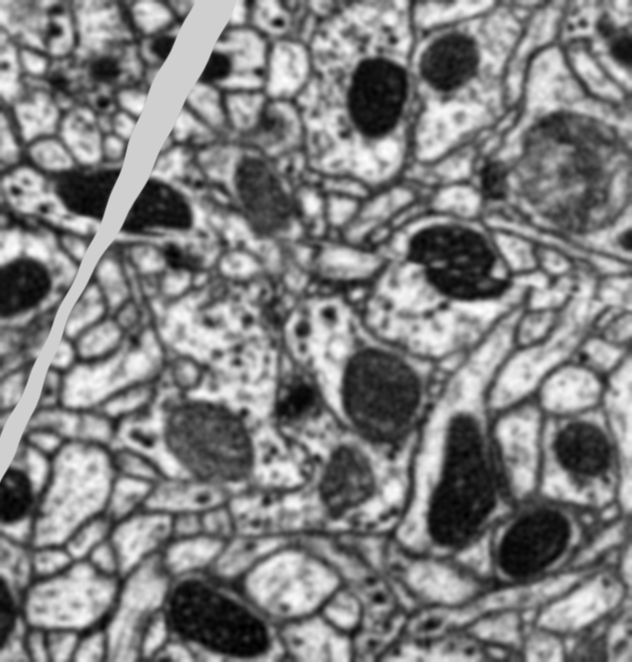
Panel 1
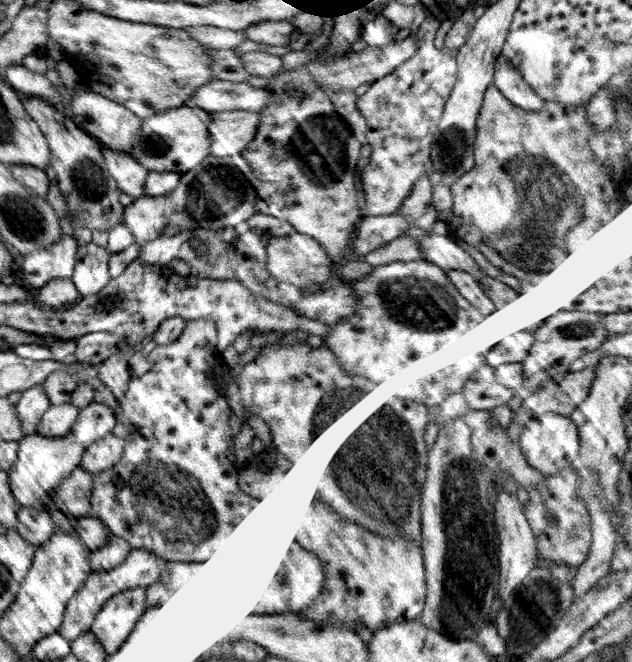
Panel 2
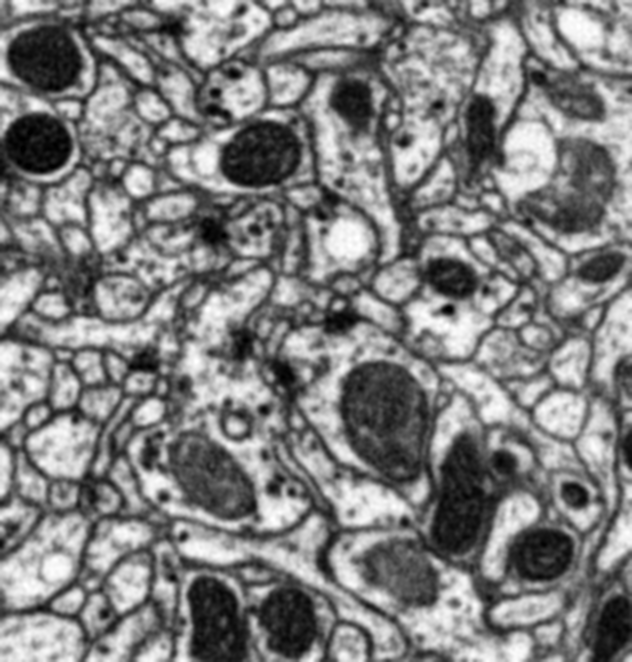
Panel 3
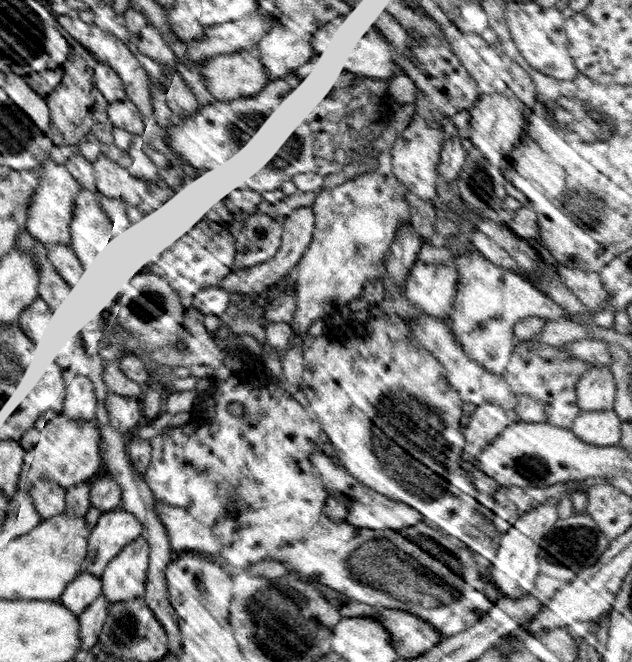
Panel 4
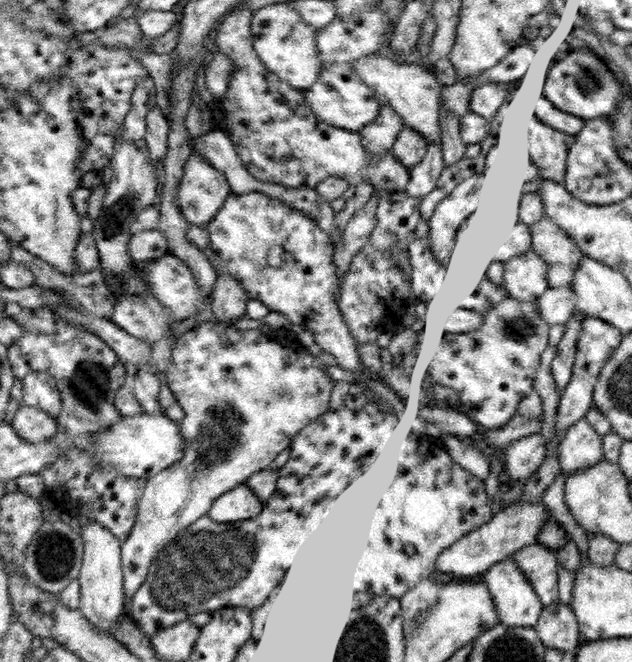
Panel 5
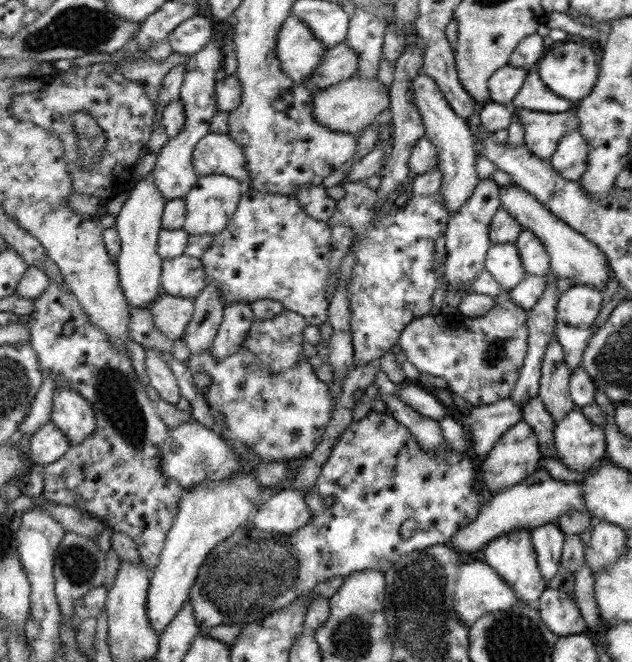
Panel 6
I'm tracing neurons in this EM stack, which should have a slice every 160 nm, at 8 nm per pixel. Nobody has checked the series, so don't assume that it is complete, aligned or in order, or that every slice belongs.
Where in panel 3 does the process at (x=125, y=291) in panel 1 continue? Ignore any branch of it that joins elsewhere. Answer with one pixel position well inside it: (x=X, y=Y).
(x=87, y=363)

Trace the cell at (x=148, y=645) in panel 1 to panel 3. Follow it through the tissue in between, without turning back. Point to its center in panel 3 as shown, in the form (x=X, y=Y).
(x=154, y=652)

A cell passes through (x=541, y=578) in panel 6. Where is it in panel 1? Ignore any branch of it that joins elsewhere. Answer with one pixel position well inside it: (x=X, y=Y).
(x=136, y=537)

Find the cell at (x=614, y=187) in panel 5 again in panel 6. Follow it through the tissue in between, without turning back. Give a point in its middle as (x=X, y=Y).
(x=571, y=160)

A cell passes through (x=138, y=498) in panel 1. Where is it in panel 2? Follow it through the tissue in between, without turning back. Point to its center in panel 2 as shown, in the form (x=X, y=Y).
(x=115, y=551)

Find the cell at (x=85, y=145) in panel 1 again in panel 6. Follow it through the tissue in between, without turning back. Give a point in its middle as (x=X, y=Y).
(x=503, y=263)

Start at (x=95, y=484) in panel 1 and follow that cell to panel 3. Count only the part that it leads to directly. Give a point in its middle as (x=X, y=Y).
(x=48, y=561)

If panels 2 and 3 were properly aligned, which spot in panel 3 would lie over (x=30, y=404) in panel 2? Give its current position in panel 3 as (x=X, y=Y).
(x=64, y=367)

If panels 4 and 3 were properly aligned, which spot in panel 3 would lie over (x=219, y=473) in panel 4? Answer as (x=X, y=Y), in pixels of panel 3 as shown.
(x=211, y=479)

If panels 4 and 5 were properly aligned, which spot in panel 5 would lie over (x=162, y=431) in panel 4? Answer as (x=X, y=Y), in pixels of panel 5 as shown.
(x=485, y=457)

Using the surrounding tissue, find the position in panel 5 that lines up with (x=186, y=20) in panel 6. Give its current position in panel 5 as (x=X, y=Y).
(x=163, y=12)

